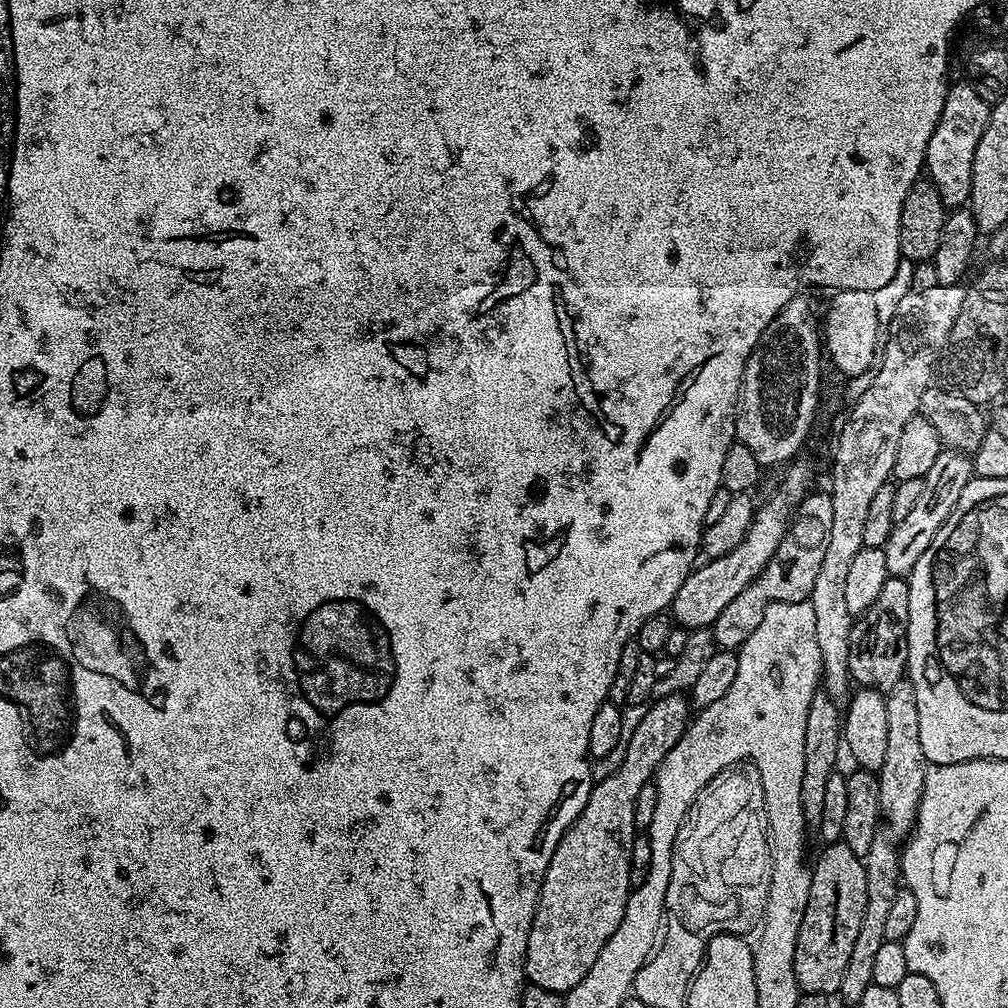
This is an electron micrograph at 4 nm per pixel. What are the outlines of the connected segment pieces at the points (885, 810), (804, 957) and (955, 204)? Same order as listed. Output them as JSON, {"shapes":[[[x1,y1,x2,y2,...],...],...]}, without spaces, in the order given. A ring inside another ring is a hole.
{"shapes":[[[905,678,894,690,884,697,886,702,886,762,882,762,880,771,880,810,883,823,893,837,907,837,915,829,916,815,920,810,920,799,924,789,926,770,930,767,928,759,922,754,922,737,918,726,918,694,914,694,911,680]],[[843,842,829,844,823,850,825,852,811,865,810,902,806,902,802,930,798,930,796,939,794,978,801,993,813,992,831,997,839,993,842,974,846,974,846,962,850,962,850,953,854,951,854,942,858,939,858,926,862,926,862,914,866,910,866,870,862,857,854,854,854,850,850,850,850,846]],[[953,83,949,87,946,102,942,106,942,118,938,118,934,134,930,134,924,159,927,179,938,190,945,209,960,210,967,205,970,198,970,178,974,174,974,150,978,150,978,138,982,138,982,130,986,130,989,111,990,105,978,98,972,84]]]}

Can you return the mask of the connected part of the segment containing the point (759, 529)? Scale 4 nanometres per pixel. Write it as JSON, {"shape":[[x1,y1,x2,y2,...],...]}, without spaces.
{"shape":[[795,464,787,469,789,472,780,484,784,492,774,493,765,504,761,503,757,507,756,518,746,538,742,538,742,542,738,542,738,546,734,546,730,554,713,560,705,559,704,565,701,563,688,573,670,605,671,618,679,627,689,630,711,628,718,614,722,614,722,610,726,610,726,606,730,606,730,602,734,602,734,598,738,598,738,594,742,594,742,590,746,590,746,586,750,586,750,582,754,582,758,574,762,574,766,562,774,558,774,550,778,550,778,542,782,542,782,538,788,533,788,525,800,501,809,491,808,483,812,480,810,465]]}

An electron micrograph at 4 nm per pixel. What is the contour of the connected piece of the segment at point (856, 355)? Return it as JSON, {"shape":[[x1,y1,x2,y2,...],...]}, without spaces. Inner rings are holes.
{"shape":[[838,290,830,304,824,325,824,348,835,368,846,378,867,375,875,365,880,337,882,317,877,314,875,293,864,290],[880,334,880,337,878,338]]}

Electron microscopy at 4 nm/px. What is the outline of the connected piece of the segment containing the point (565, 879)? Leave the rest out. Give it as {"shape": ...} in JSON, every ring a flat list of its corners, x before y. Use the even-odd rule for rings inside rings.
{"shape":[[676,692,653,699,644,709,642,722,638,722,634,734,630,734,624,744,622,766,618,766,618,770,614,770,610,778,593,783,586,806,558,842,554,858,550,858,550,866,546,866,546,874,542,878,524,959,524,975,528,984,542,986,542,990,567,994,574,986,578,986,578,982,582,982,582,978,586,978,602,946,606,946,606,942,610,942,610,934,618,930,618,922,622,922,622,914,626,914,628,894,634,887,630,882,630,858,638,835,634,826,634,802,642,791,642,786,653,783,662,758,666,758,670,750,674,750,678,738,682,738,689,723,690,700,687,695]]}

